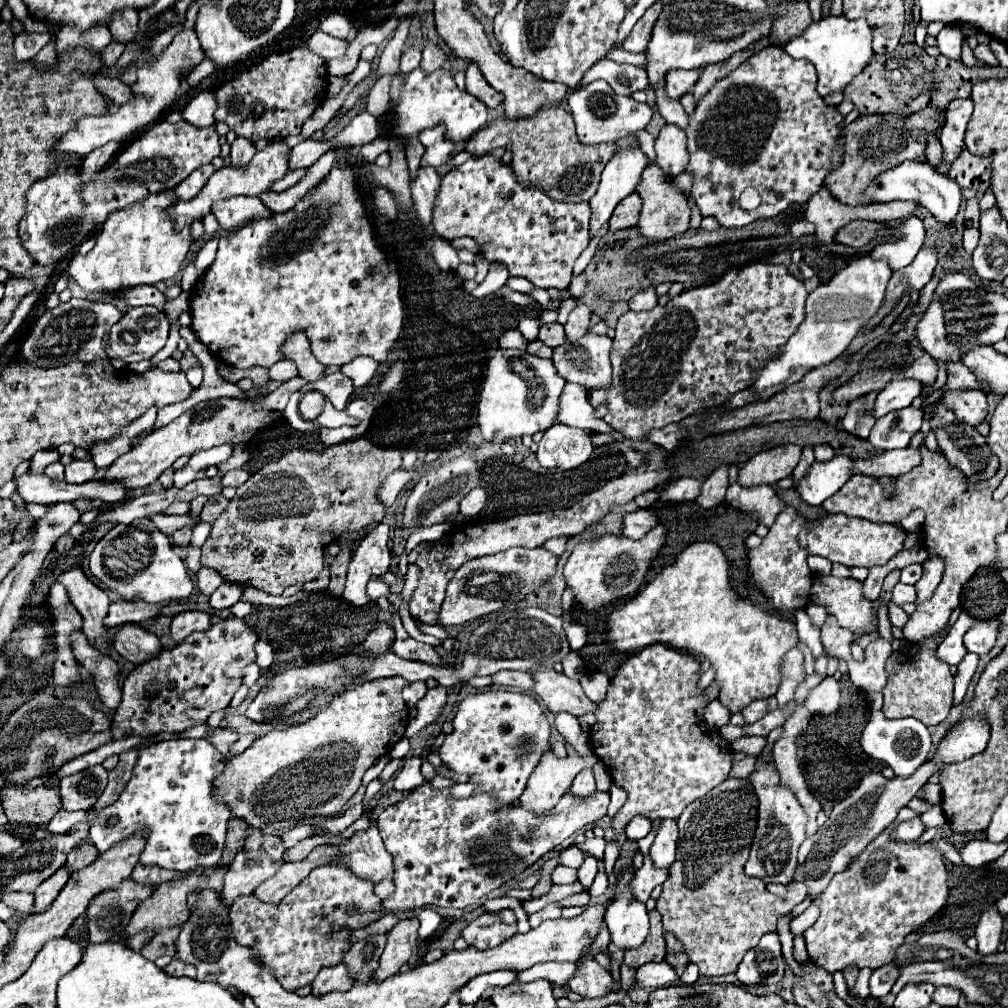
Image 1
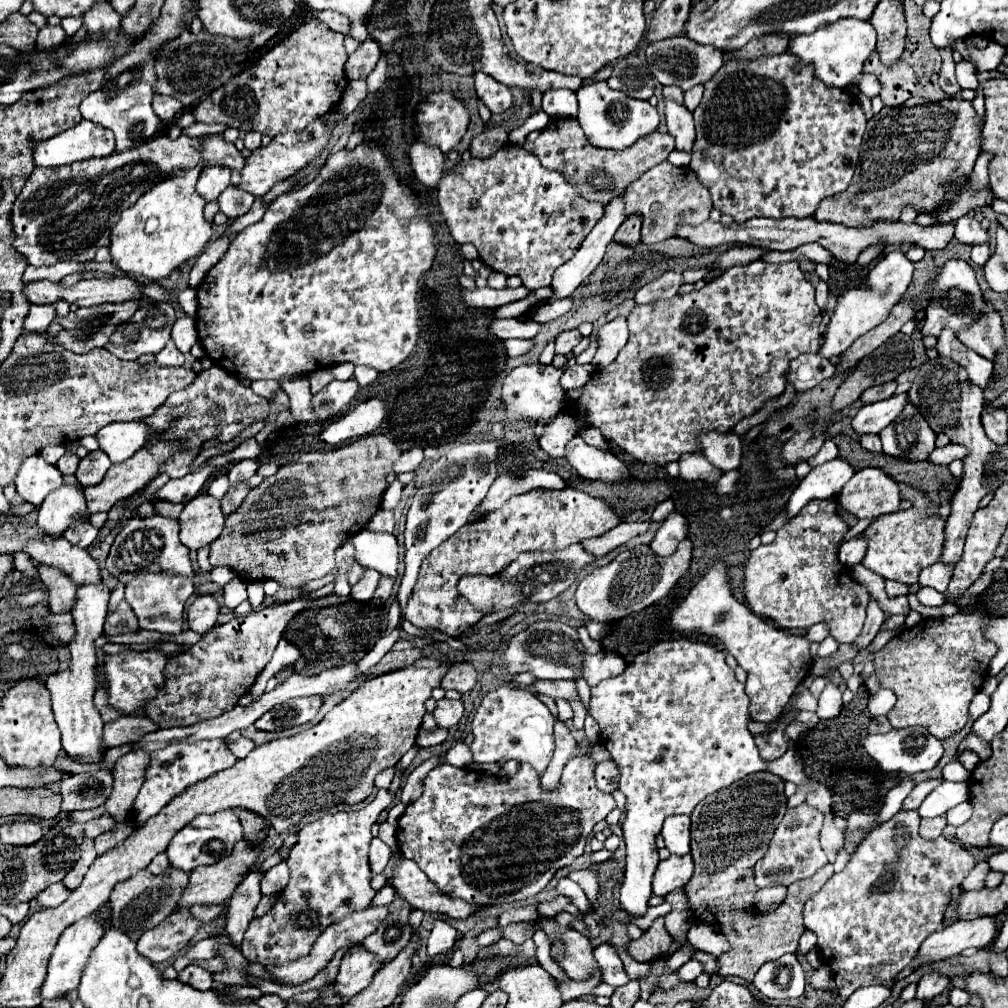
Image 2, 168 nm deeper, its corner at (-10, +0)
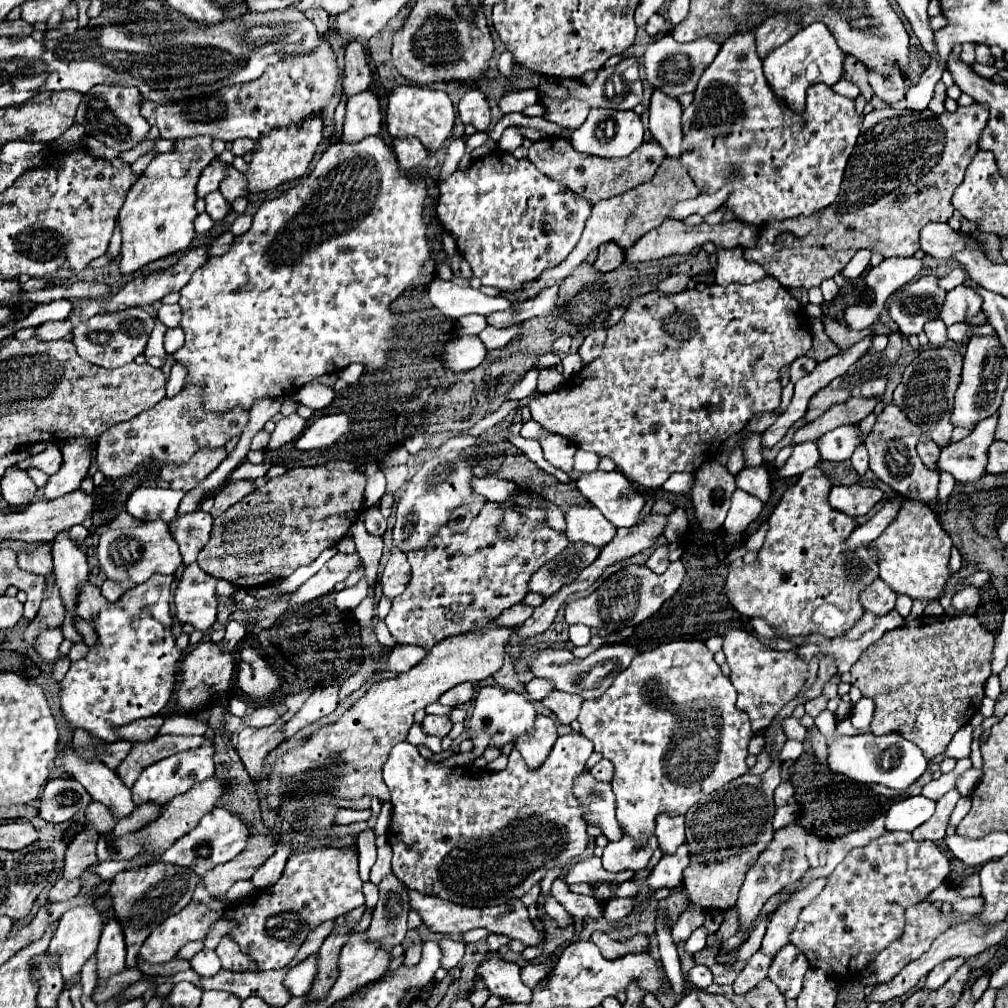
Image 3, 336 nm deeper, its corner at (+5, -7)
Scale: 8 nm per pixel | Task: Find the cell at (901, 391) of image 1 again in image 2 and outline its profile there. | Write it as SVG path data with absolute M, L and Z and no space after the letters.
M900 394L900 396L892 396L884 402L874 402L874 404L862 406L852 420L854 432L858 436L880 434L900 414L900 408L904 408L906 400L908 400L908 396Z

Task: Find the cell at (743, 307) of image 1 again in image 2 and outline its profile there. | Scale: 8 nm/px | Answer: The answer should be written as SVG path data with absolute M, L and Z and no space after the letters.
M762 260L752 262L748 266L734 266L730 270L726 270L720 278L708 282L704 288L700 290L692 290L688 294L676 294L672 298L666 300L656 300L652 304L644 304L644 306L634 306L634 310L628 316L628 330L630 330L630 338L628 344L624 346L624 350L618 354L618 358L602 368L596 370L592 374L592 378L576 390L568 390L566 392L566 412L568 414L586 414L586 422L594 428L598 428L604 438L608 442L614 442L616 446L620 446L622 450L626 450L628 454L632 454L638 462L644 464L654 464L654 466L666 466L670 462L678 462L682 454L696 454L700 452L700 442L698 436L702 432L730 432L742 418L752 416L756 410L760 410L764 406L766 400L776 398L784 392L786 388L786 374L790 372L790 360L798 358L802 352L818 352L818 316L822 320L822 310L818 310L816 302L814 302L814 286L804 278L798 262L784 262L784 264L766 264Z

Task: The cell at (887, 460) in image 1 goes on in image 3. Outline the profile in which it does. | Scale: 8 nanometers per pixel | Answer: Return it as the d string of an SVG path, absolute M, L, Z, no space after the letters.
M999 411L993 413L993 417L983 419L969 437L943 447L937 469L951 473L961 483L977 481L985 473L987 449L989 443L995 439L997 415Z

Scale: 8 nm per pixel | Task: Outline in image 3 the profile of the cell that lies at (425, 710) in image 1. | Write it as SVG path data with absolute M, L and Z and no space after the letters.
M425 715L425 719L423 719L423 729L425 729L425 733L435 735L435 737L439 737L439 739L443 739L443 737L449 733L451 727L453 727L453 723L451 723L449 717L445 717L445 715Z

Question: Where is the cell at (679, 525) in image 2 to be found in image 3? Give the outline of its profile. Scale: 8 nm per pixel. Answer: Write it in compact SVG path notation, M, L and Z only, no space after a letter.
M669 543L657 545L645 565L647 565L651 571L655 571L655 573L663 573L663 571L667 569L667 565L669 565Z

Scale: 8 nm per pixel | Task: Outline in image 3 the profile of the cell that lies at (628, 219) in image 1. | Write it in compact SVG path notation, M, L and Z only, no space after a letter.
M603 243L599 247L599 257L595 261L595 269L601 273L617 269L625 261L625 251L617 247L617 243Z

